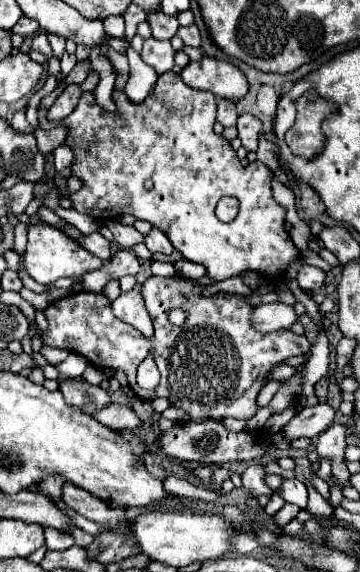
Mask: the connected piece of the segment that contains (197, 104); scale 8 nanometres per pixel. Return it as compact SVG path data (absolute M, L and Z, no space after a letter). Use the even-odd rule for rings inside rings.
M169 71L159 75L153 93L141 103L131 101L125 91L117 89L111 97L117 105L115 113L97 105L95 95L87 91L81 95L73 113L61 121L67 127L63 143L73 151L71 175L83 183L77 193L69 195L75 211L95 219L115 219L129 213L135 219L149 221L169 237L185 259L205 265L207 275L215 281L241 275L249 269L271 279L273 271L285 271L297 259L299 251L285 229L285 207L271 197L269 169L261 161L241 167L229 141L213 131L217 121L217 97L213 93L191 89L177 73ZM221 197L235 197L239 201L239 213L231 223L221 223L215 217L215 205Z

